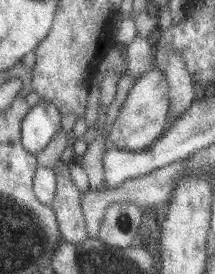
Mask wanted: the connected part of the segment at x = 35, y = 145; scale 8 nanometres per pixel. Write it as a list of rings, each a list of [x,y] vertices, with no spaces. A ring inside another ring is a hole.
[[[40,101],[21,120],[20,139],[23,150],[27,154],[37,156],[47,143],[51,141],[53,134],[60,129],[59,119],[62,115],[55,106],[46,101]]]

